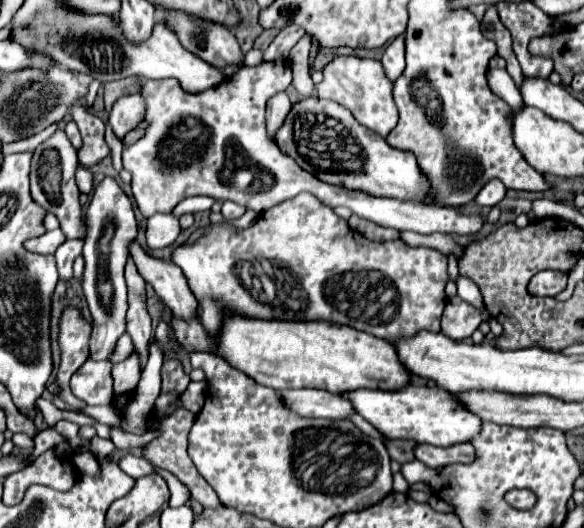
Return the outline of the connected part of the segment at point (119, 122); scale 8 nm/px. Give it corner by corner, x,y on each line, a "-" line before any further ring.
131,94
125,98
119,98
109,114
109,126
113,126
117,136
125,136
129,130
137,126
143,118
143,100
139,94

